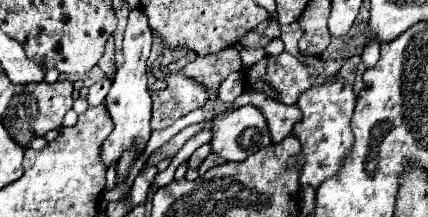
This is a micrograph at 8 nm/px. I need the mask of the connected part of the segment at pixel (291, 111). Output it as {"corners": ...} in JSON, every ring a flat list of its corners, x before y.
{"corners":[[244,87,244,93,233,102,227,111,235,110,249,103,258,105,264,111,274,143,280,143,282,139,292,135,296,121,300,121,300,109,296,105,284,105,280,101,272,101,270,97,264,97,264,93,256,93,254,89,248,89,248,87]]}

